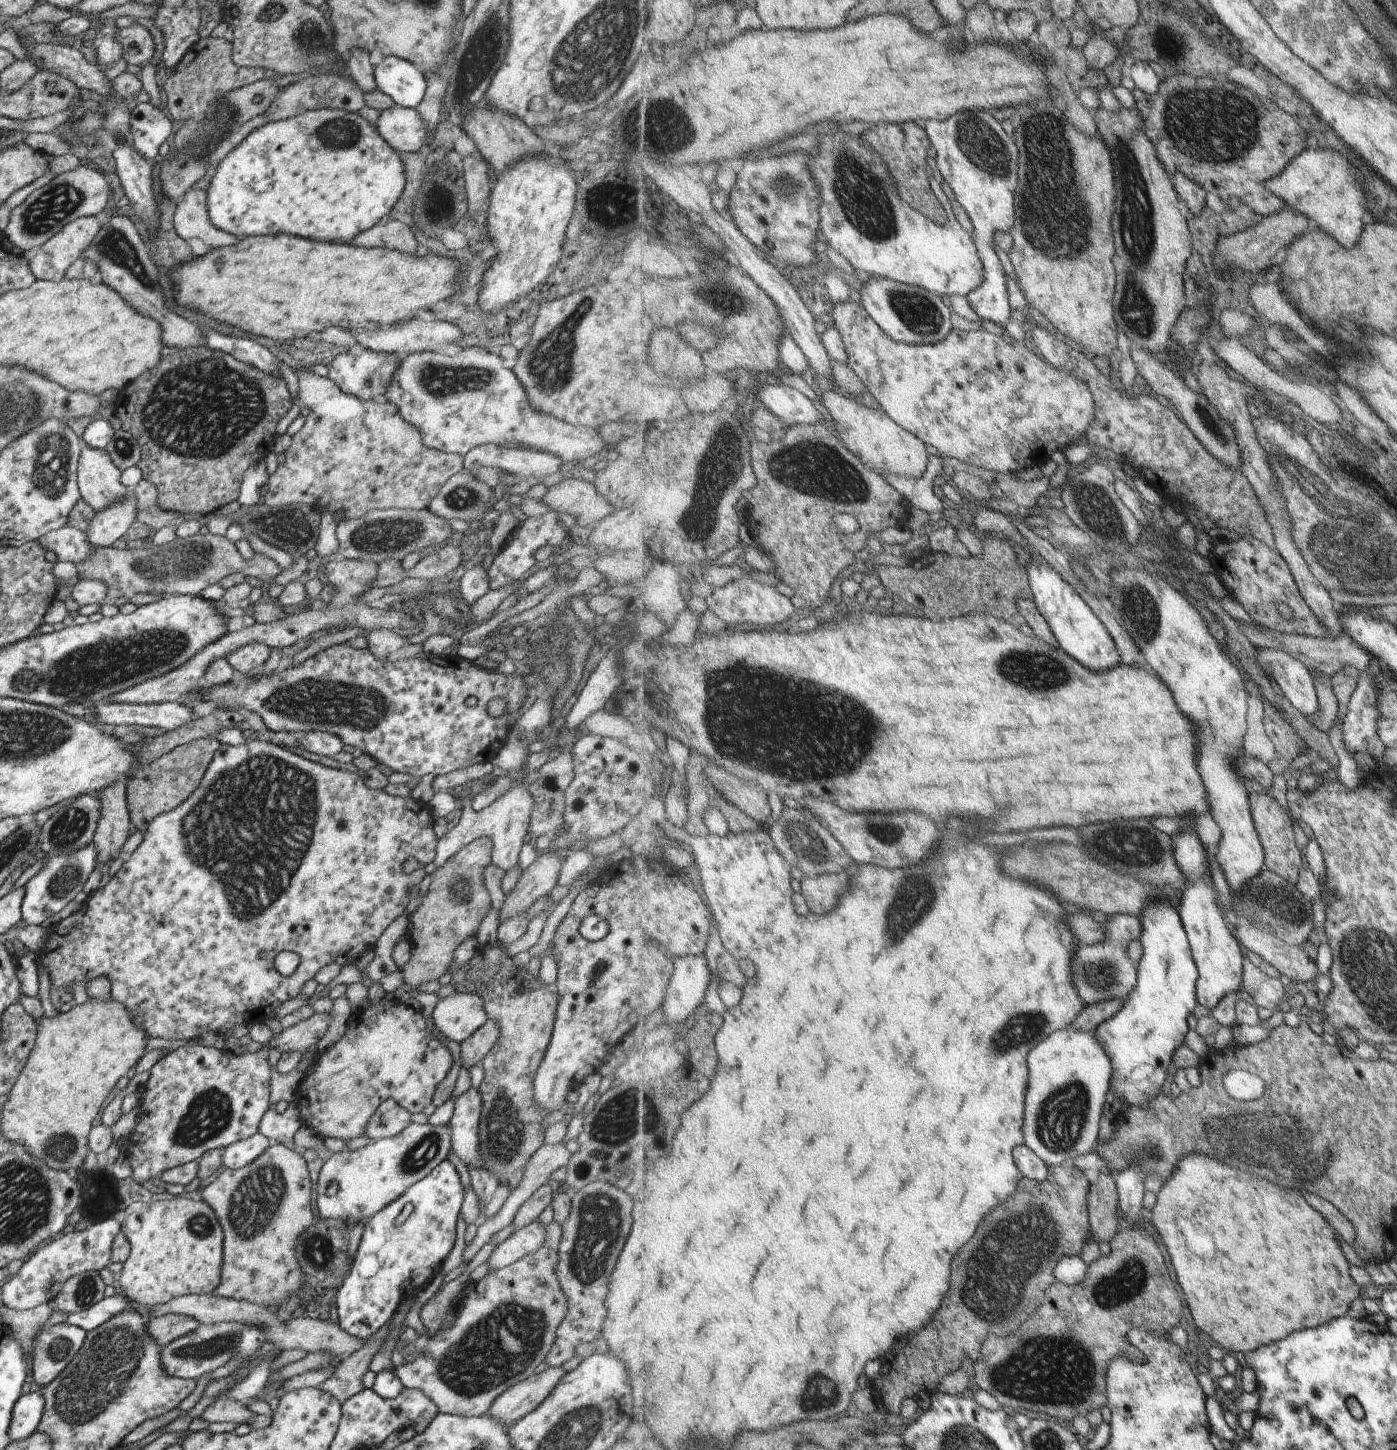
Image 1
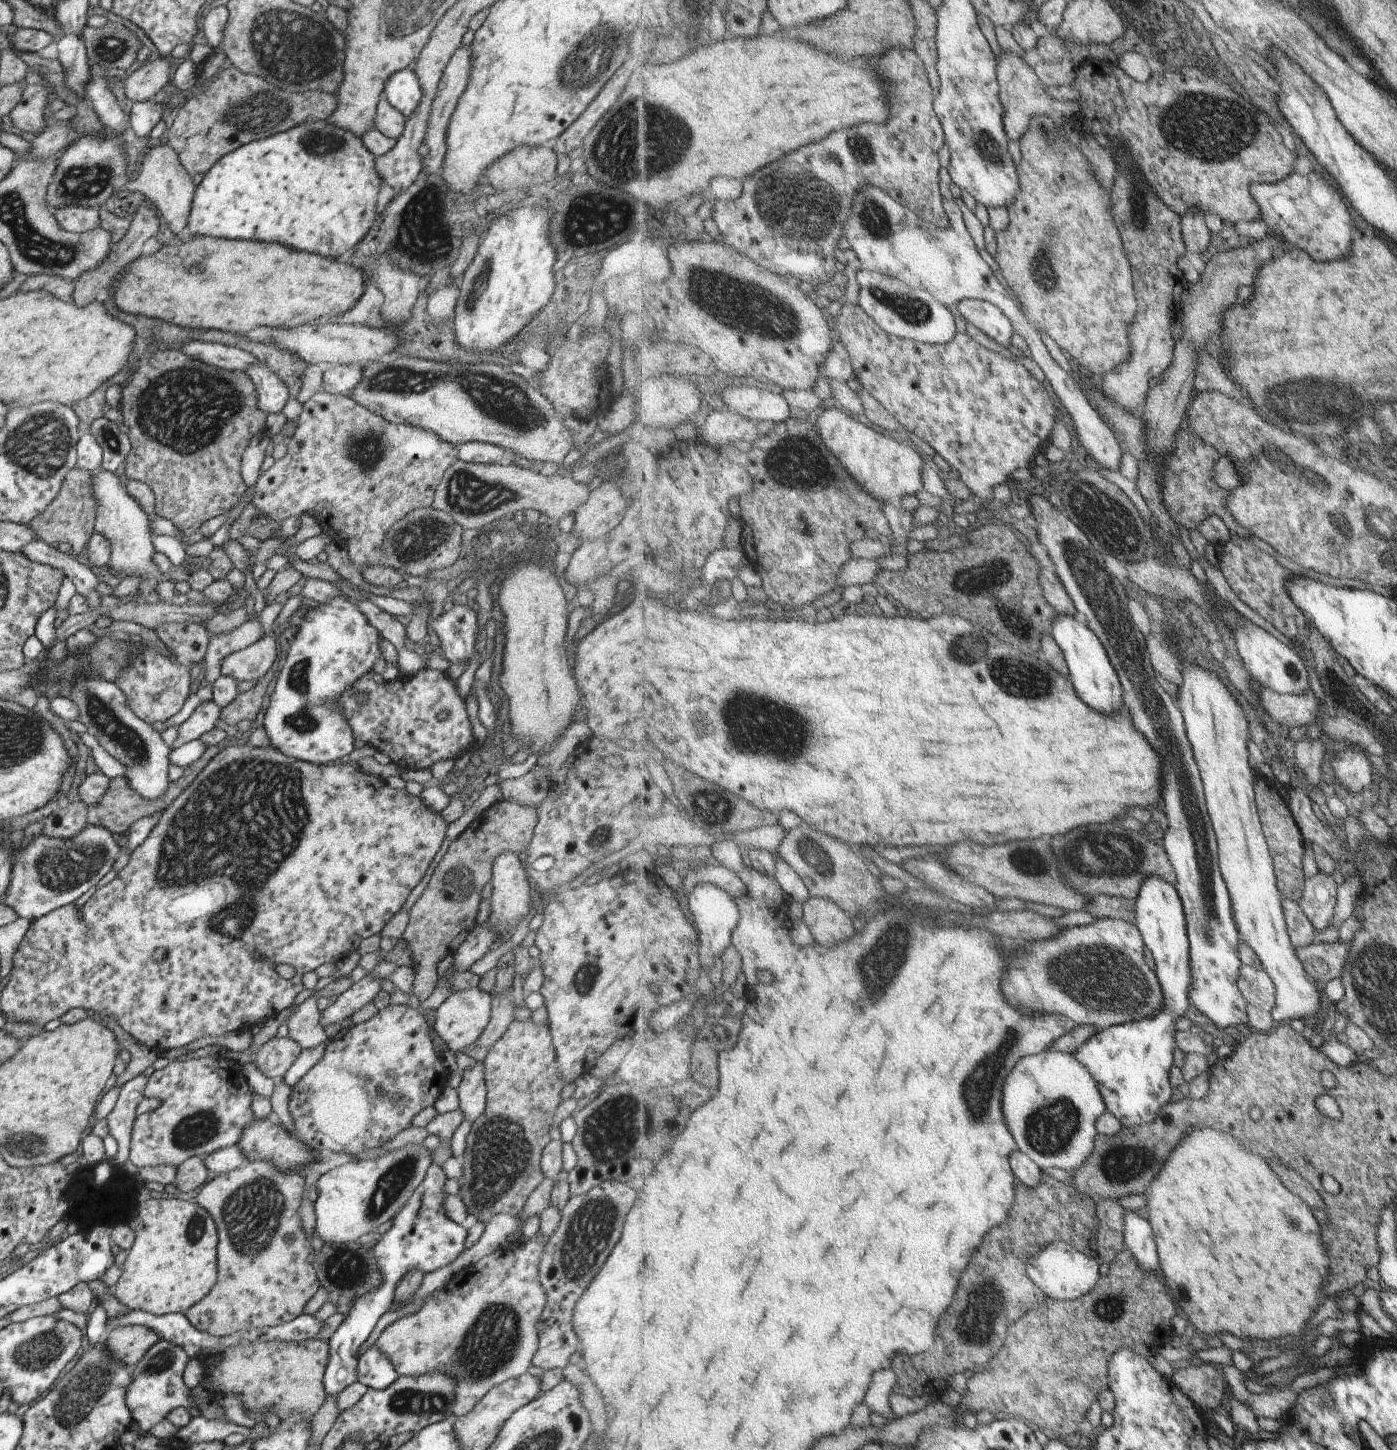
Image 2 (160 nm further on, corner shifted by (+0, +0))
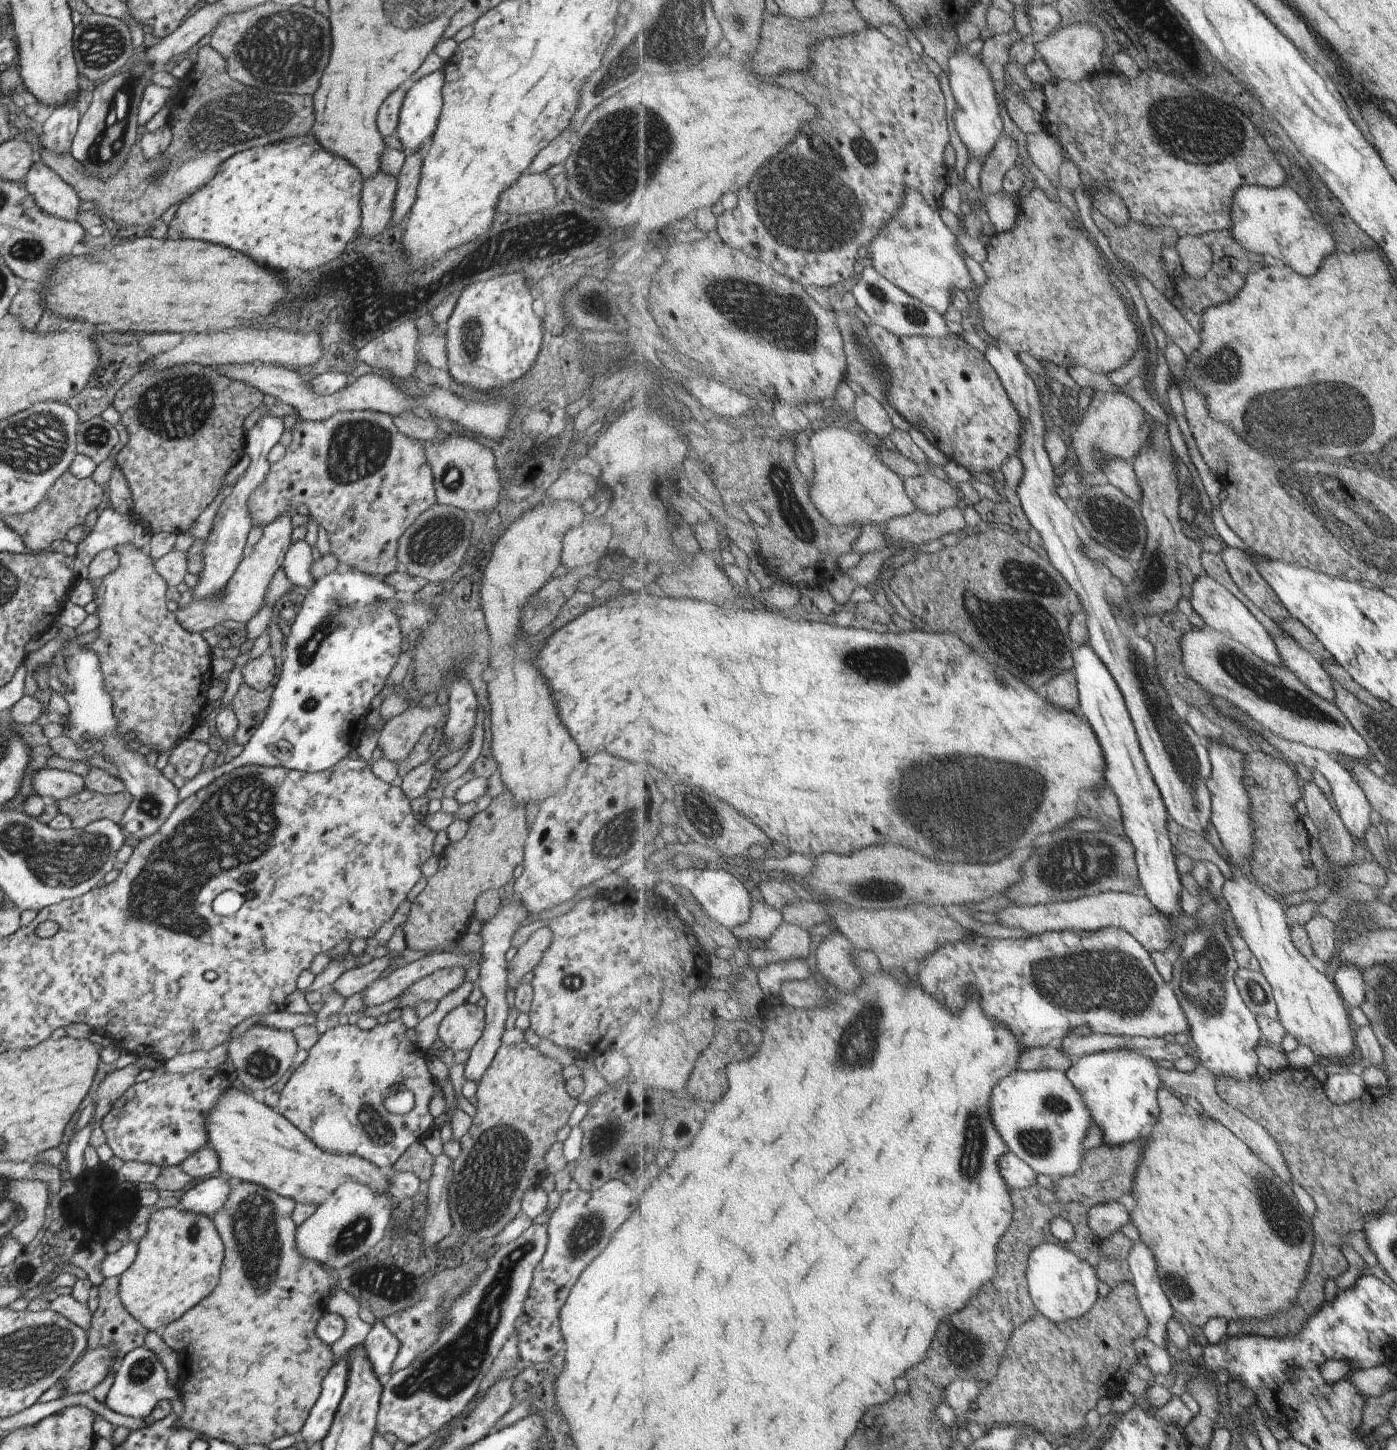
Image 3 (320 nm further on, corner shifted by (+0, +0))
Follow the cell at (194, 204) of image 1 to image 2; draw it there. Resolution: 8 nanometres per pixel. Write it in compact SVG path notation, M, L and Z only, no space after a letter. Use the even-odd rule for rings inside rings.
M168 141L152 143L149 152L141 158L142 171L136 180L130 182L128 187L134 191L140 191L148 198L159 211L162 220L169 224L176 235L188 237L187 218L191 211L192 199L195 188L192 177L180 162L178 153L171 147Z

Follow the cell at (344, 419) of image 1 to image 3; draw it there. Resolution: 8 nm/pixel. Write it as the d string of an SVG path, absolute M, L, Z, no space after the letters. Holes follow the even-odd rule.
M378 411L336 412L336 414L332 414L326 420L304 421L298 429L293 431L292 442L286 447L283 458L270 466L270 472L268 472L264 484L260 484L252 492L252 496L248 498L248 510L250 510L250 516L252 516L252 526L254 524L263 524L263 530L266 530L266 526L270 522L274 522L276 518L280 518L284 514L294 514L298 504L306 504L312 519L324 527L330 541L330 553L336 555L341 565L346 565L350 568L358 567L360 570L370 572L370 574L376 574L380 578L402 571L400 562L396 558L398 538L402 536L408 526L412 525L414 520L417 520L426 510L437 504L434 489L434 474L430 464L428 464L428 460L426 460L426 456L424 456L424 444L422 444L422 440L416 440L416 438L410 438L402 434L394 425L390 415Z

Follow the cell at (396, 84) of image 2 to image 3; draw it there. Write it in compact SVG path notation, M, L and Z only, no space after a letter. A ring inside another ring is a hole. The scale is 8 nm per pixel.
M442 69L408 84L407 96L399 113L399 122L395 136L402 144L402 151L405 154L414 154L418 150L425 149L430 145L435 134L443 101L441 100L441 89L444 83L444 73Z

